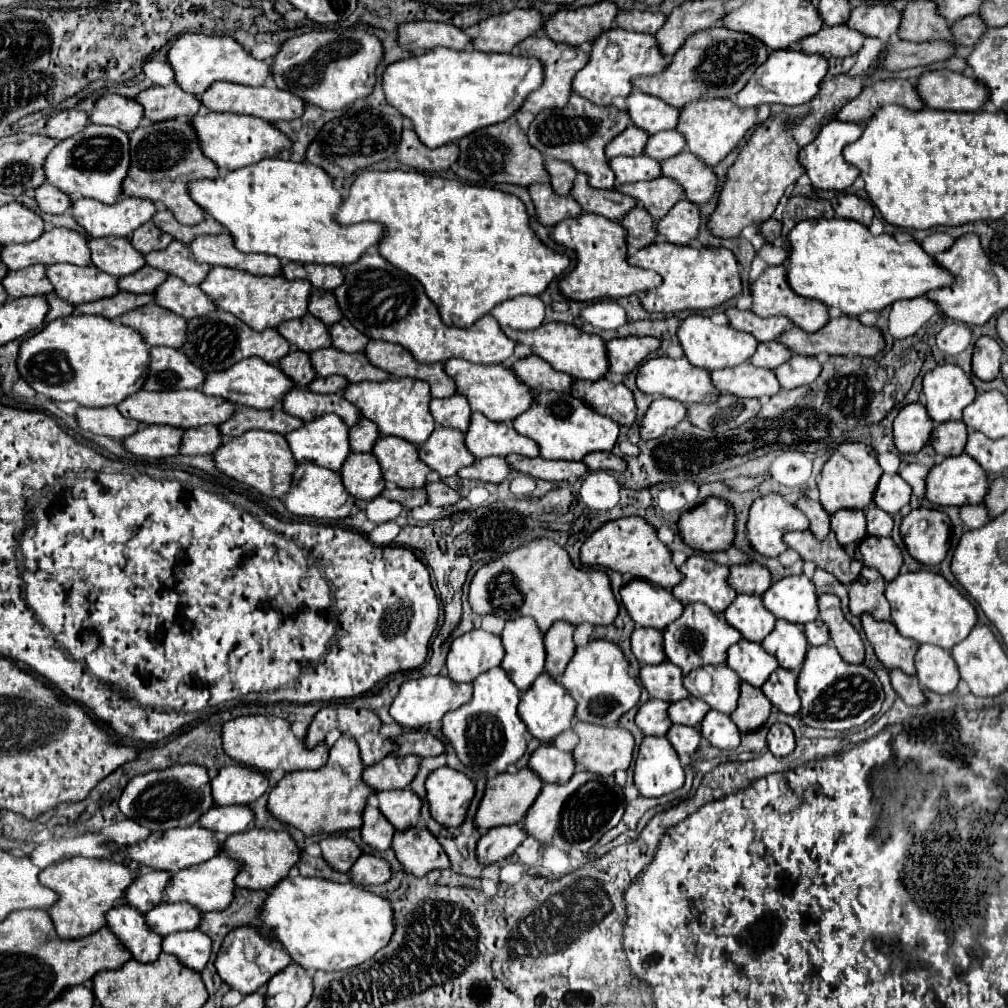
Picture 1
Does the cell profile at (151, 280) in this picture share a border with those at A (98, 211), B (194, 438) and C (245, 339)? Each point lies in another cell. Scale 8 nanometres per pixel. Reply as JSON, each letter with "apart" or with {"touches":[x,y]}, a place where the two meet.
{"A":"apart","B":"apart","C":"apart"}

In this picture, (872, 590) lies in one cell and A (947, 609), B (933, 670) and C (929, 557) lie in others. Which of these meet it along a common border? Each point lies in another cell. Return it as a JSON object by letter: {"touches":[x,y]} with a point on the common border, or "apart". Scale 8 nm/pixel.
{"A":{"touches":[887,601]},"B":"apart","C":"apart"}

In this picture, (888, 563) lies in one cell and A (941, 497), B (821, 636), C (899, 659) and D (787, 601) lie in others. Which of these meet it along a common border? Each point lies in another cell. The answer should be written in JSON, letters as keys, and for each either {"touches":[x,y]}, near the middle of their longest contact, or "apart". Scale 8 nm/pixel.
{"A":"apart","B":"apart","C":"apart","D":"apart"}

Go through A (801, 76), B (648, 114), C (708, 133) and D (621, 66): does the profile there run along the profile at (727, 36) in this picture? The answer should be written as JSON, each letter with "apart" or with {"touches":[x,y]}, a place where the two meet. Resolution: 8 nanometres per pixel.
{"A":{"touches":[751,75]},"B":{"touches":[657,97]},"C":{"touches":[708,98]},"D":{"touches":[650,75]}}

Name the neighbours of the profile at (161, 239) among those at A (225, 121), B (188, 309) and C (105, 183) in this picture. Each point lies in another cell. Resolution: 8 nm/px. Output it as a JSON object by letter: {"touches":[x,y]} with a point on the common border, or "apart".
{"A":"apart","B":"apart","C":"apart"}

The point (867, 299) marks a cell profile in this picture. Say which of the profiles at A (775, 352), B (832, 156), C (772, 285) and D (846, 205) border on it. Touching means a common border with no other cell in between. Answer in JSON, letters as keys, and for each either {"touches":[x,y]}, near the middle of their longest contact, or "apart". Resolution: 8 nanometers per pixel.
{"A":"apart","B":"apart","C":{"touches":[802,295]},"D":{"touches":[852,219]}}

